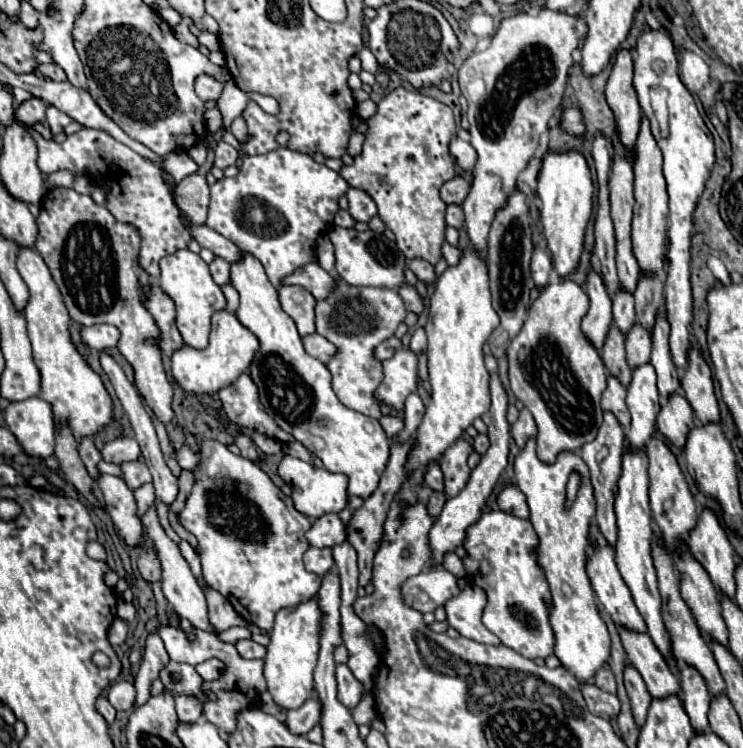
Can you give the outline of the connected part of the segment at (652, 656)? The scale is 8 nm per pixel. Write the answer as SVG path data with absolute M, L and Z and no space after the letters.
M619 628L619 636L627 652L627 660L641 672L653 698L681 694L679 678L667 668L667 662L655 648L651 636L641 632L627 632L627 628Z

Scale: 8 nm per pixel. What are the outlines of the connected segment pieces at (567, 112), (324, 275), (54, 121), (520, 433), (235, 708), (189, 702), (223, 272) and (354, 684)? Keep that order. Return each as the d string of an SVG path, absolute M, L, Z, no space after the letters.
M575 106L563 108L561 116L559 116L559 128L569 136L583 138L585 136L585 120L583 120L581 110Z
M307 264L297 268L291 276L285 276L281 284L299 284L307 292L311 292L317 300L323 300L333 290L333 278L319 264Z
M47 106L47 122L49 122L49 126L51 126L51 132L53 132L53 136L59 136L59 134L63 134L63 128L67 126L67 124L71 124L73 120L67 116L67 114L63 114L61 110L57 110L55 106Z
M523 408L519 412L517 422L511 426L511 436L513 436L513 440L515 440L515 444L519 448L523 448L523 444L527 444L529 438L535 438L537 436L535 420L533 420L533 416L531 416L531 412L527 408Z
M193 628L193 640L189 642L195 642L195 648L197 652L207 652L211 654L211 658L219 658L225 662L227 670L225 670L225 676L221 676L219 680L215 682L207 682L205 686L211 688L215 692L215 700L207 700L203 704L203 714L207 716L209 722L217 724L223 732L233 732L235 730L235 714L247 706L253 704L255 696L259 692L265 690L265 678L263 678L263 660L247 660L243 656L239 656L237 648L233 644L227 644L227 642L219 642L219 638L215 634L209 634L209 632L203 632L199 628Z
M177 696L175 698L175 710L177 710L179 722L185 722L185 724L193 724L201 716L199 700L197 698L189 698L189 696Z
M213 258L213 262L209 264L209 270L211 270L213 280L215 280L219 286L221 286L221 284L229 284L229 264L227 264L227 260Z
M337 664L337 696L347 708L355 708L363 696L363 686L353 678L347 664Z

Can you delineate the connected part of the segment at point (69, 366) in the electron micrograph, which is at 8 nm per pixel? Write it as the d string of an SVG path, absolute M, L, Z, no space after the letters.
M19 248L17 270L29 286L29 302L25 306L27 332L33 346L33 362L41 372L41 398L53 406L55 424L69 424L75 432L75 440L83 436L93 438L95 432L109 424L113 418L111 398L101 378L85 364L69 338L69 314L63 304L63 296L51 278L45 260L31 248Z

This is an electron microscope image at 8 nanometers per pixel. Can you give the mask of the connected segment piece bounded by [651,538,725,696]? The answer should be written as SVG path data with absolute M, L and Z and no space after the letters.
M655 538L655 548L651 550L651 556L655 560L655 570L657 570L657 578L659 578L659 592L661 592L661 600L663 600L663 622L669 630L671 636L671 644L673 644L673 654L675 658L691 664L693 668L697 668L701 672L701 676L705 678L711 694L719 694L725 690L725 682L721 678L719 666L715 662L713 652L709 650L707 642L703 640L703 634L699 632L699 626L695 624L695 618L691 616L691 610L687 608L687 602L681 598L679 592L679 578L675 574L675 566L673 560L667 560L667 552L663 552L663 548L659 548L659 538Z

